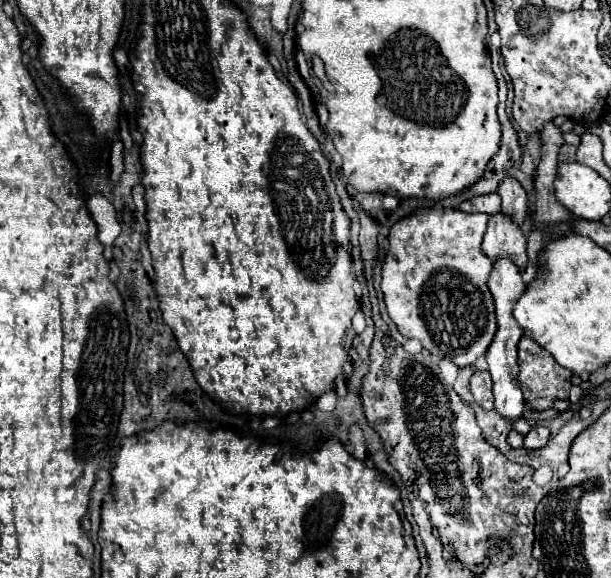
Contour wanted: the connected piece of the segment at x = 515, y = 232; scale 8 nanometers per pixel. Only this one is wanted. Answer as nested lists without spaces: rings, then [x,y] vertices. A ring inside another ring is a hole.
[[[497,213],[489,217],[483,251],[489,255],[491,261],[497,257],[513,259],[521,269],[527,265],[527,237],[521,227],[513,227],[505,215]]]

